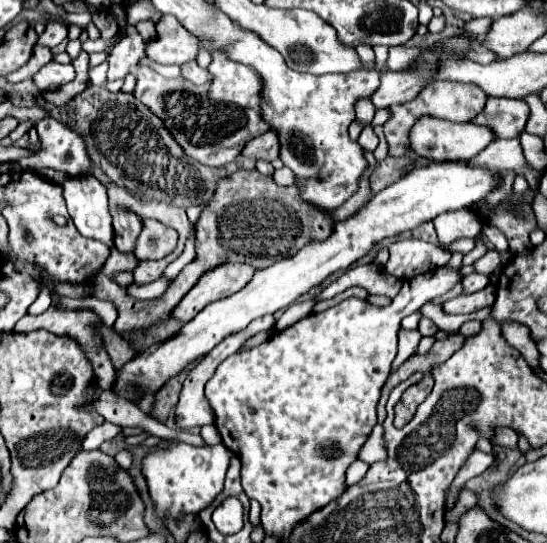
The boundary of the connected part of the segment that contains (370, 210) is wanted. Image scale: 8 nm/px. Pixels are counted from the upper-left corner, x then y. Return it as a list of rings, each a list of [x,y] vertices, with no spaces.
[[[433,163],[429,167],[413,169],[411,173],[403,175],[399,181],[387,185],[375,197],[359,209],[355,215],[351,215],[345,221],[335,223],[331,235],[323,241],[309,241],[301,251],[297,251],[293,257],[283,259],[275,265],[269,265],[253,275],[253,279],[237,293],[227,299],[219,299],[215,303],[209,303],[203,311],[197,313],[185,327],[171,339],[161,341],[145,349],[139,357],[129,361],[119,373],[113,391],[119,397],[125,399],[139,399],[143,393],[125,393],[123,387],[127,383],[137,383],[145,393],[157,393],[169,377],[185,369],[189,363],[199,361],[203,355],[207,355],[219,341],[223,341],[227,335],[243,331],[253,319],[259,319],[263,315],[275,313],[279,309],[285,309],[293,305],[303,293],[325,281],[329,275],[349,269],[355,261],[365,257],[375,243],[395,237],[403,231],[413,231],[419,223],[431,221],[439,213],[445,211],[457,211],[467,209],[473,203],[481,201],[491,193],[497,181],[497,171],[467,167],[461,163]]]

